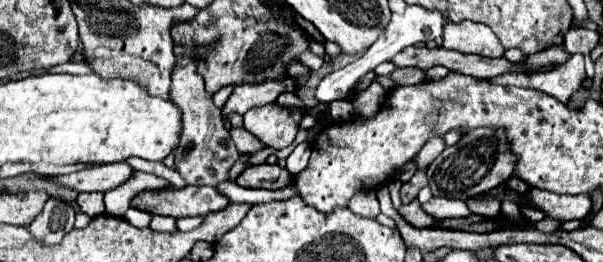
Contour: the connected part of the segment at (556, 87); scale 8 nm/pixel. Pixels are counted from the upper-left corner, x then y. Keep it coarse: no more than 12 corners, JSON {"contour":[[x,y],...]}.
{"contour":[[574,54],[546,72],[489,79],[546,92],[568,102],[586,80],[584,56]]}

